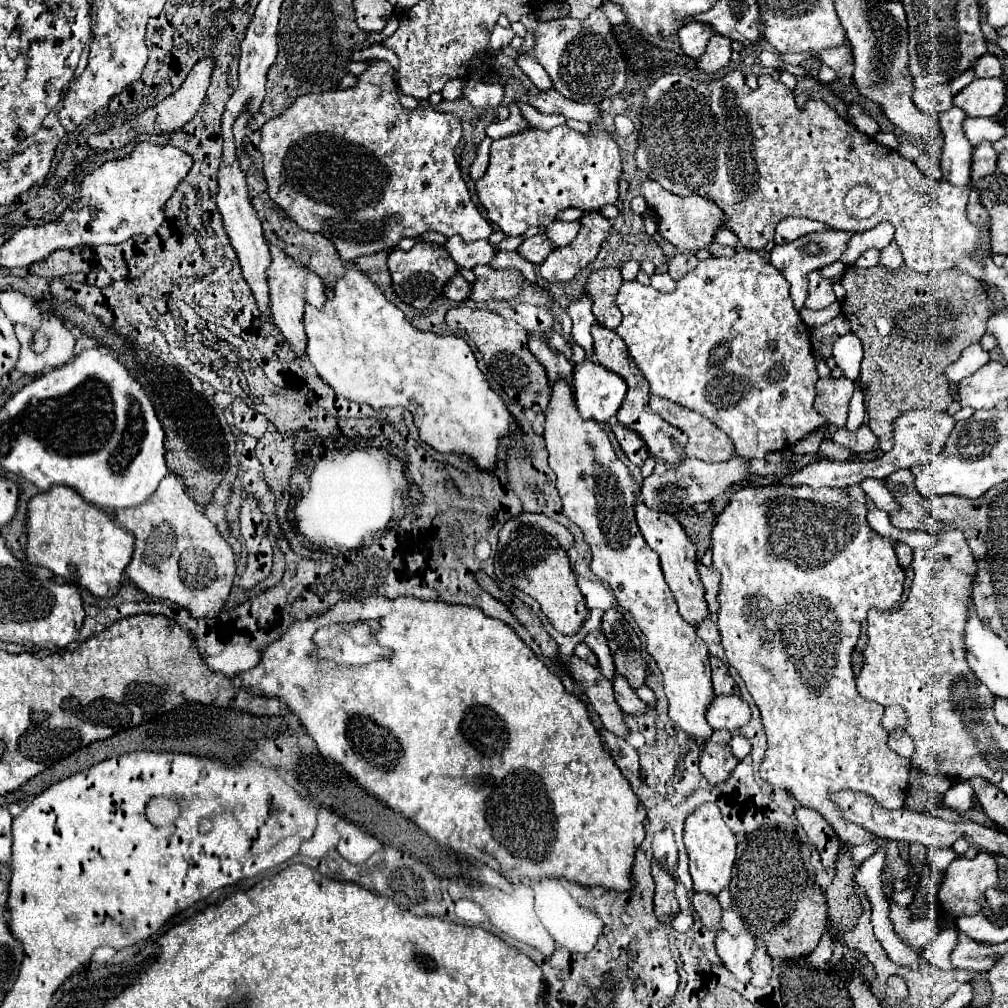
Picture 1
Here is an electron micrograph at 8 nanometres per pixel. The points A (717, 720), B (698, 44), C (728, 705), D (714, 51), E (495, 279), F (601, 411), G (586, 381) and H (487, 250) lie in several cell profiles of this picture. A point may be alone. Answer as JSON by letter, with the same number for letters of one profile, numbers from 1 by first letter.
{"A":1,"B":2,"C":1,"D":3,"E":4,"F":5,"G":5,"H":6}

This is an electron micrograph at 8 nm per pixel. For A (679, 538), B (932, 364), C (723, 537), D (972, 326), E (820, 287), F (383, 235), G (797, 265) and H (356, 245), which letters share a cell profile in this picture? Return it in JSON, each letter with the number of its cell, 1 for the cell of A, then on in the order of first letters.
{"A":1,"B":2,"C":3,"D":2,"E":4,"F":5,"G":6,"H":5}

